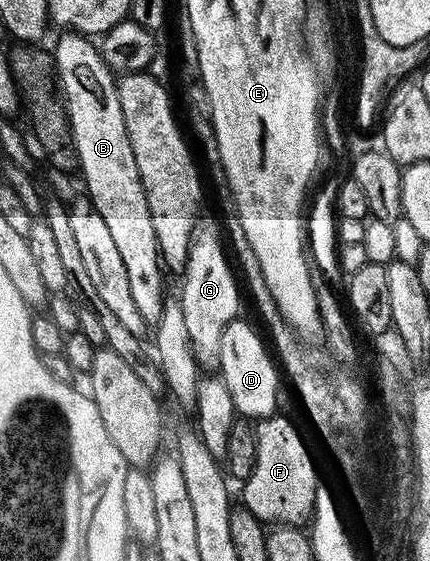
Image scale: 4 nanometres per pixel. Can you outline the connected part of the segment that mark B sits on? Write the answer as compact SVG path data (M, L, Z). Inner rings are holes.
M65 30L60 33L57 48L52 49L55 65L55 80L63 97L65 114L69 118L69 129L73 135L73 146L77 152L79 175L85 179L88 199L92 200L95 210L103 214L103 222L111 229L111 238L123 257L123 266L127 266L127 286L131 286L131 302L135 302L139 314L143 314L146 325L156 325L167 299L165 284L161 281L163 263L157 251L155 226L151 226L151 214L147 206L147 198L143 190L143 182L139 178L139 166L135 162L135 154L131 150L131 142L127 138L127 130L123 122L123 106L119 106L117 80L101 56L100 47L90 37L80 32Z

